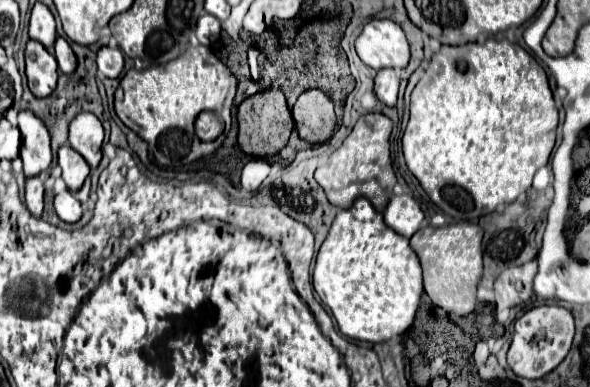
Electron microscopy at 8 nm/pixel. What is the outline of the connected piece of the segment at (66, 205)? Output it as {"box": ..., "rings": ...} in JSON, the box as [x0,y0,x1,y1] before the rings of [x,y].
{"box":[54,191,82,223],"rings":[[[64,191],[64,193],[56,195],[54,209],[56,209],[58,217],[66,223],[76,223],[82,217],[82,205],[70,191]]]}

